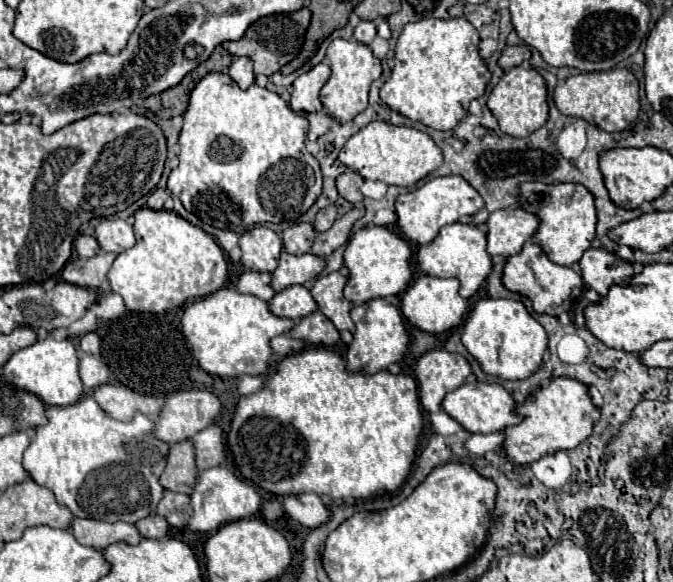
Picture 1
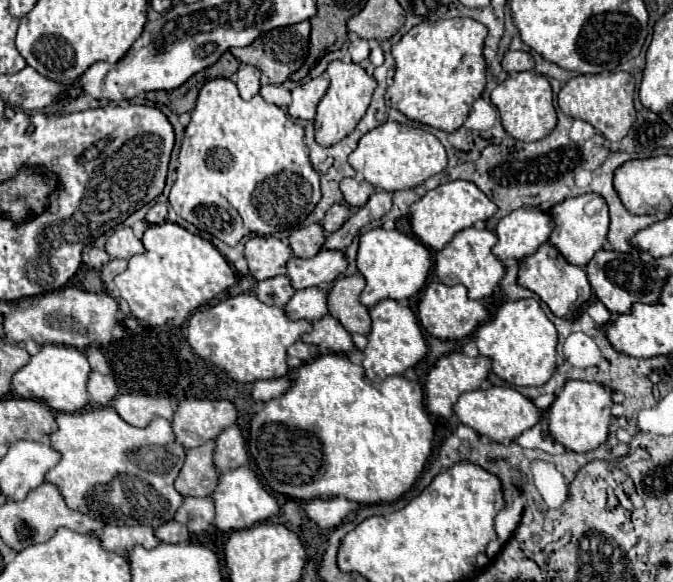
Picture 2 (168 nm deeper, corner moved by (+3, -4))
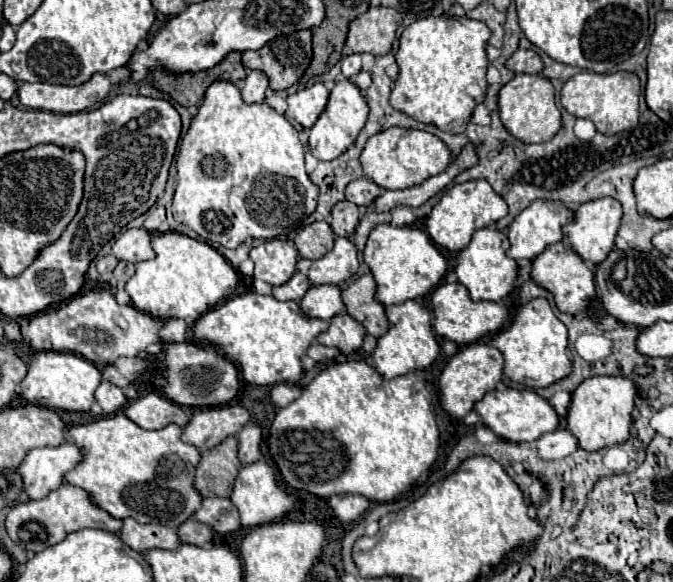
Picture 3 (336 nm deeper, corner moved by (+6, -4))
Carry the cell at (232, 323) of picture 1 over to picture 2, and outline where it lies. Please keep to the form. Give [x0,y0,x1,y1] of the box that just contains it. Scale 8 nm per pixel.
[187,292,311,382]

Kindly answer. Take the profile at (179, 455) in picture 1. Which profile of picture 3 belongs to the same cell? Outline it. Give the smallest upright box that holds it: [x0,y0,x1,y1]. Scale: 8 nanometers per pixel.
[194,436,240,498]

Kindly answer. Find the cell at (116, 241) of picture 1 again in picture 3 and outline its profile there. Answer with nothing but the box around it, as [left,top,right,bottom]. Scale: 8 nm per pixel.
[112,228,154,262]

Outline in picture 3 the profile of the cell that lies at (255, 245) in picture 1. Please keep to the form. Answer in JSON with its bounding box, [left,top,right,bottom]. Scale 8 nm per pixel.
[250,238,298,286]

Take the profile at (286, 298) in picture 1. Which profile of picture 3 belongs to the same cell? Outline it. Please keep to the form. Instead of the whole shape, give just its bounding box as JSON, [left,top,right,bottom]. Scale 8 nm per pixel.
[300,284,344,320]

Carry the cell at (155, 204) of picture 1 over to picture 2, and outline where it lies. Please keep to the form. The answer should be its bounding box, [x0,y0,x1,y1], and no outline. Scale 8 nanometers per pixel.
[147,202,168,224]

